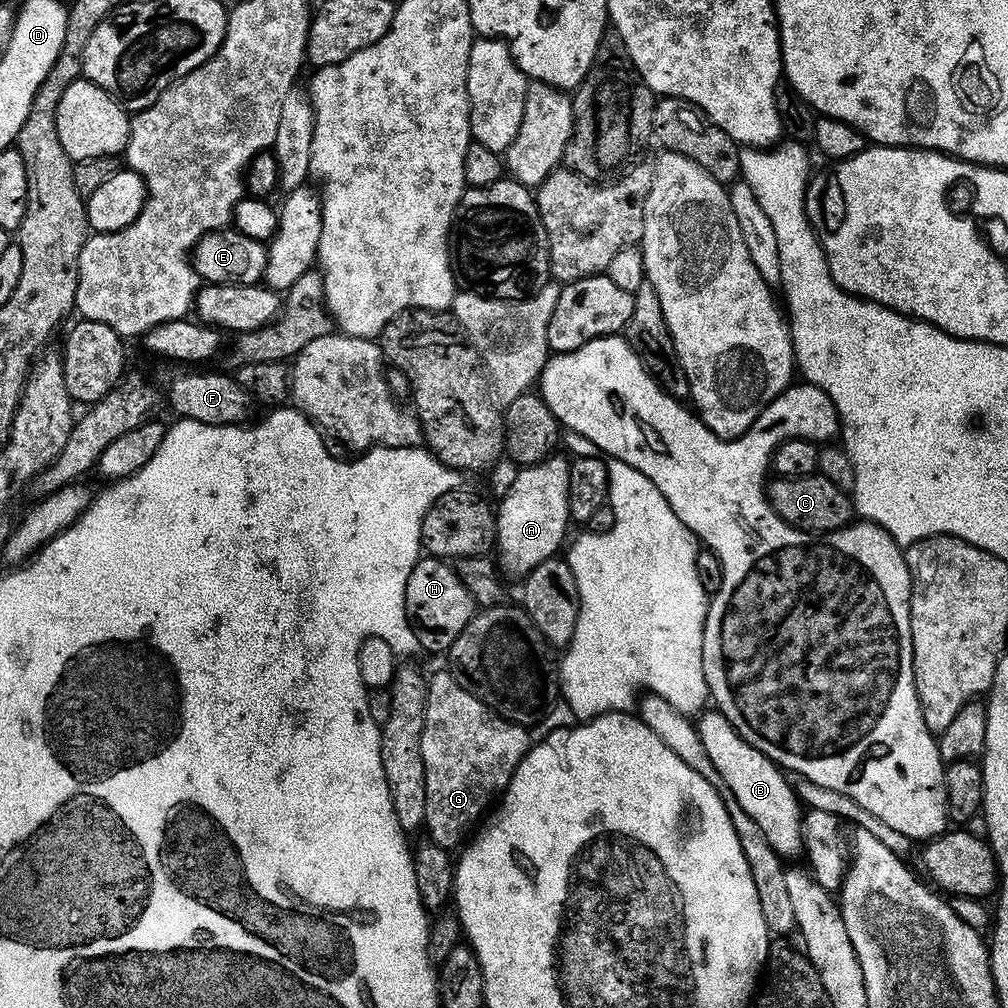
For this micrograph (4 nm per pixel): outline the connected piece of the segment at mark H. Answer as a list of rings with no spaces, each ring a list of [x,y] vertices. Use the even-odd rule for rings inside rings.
[[[425,555],[416,561],[416,564],[410,570],[410,578],[406,578],[406,614],[408,623],[412,625],[416,635],[416,644],[424,647],[428,652],[447,653],[448,648],[462,634],[462,630],[472,621],[478,605],[472,599],[470,590],[462,584],[462,578],[458,578],[455,567],[447,559],[437,558],[435,556]]]

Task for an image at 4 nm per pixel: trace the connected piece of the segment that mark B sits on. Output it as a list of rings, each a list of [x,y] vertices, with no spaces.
[[[704,710],[699,713],[695,725],[702,744],[706,748],[706,754],[709,755],[718,774],[722,776],[726,786],[734,792],[735,798],[738,798],[738,803],[746,814],[758,824],[759,829],[765,835],[766,842],[777,855],[781,858],[800,856],[802,852],[800,835],[802,804],[794,788],[788,785],[787,778],[789,777],[770,757],[764,756],[757,748],[747,744],[732,729],[732,723],[720,711],[708,711]]]

